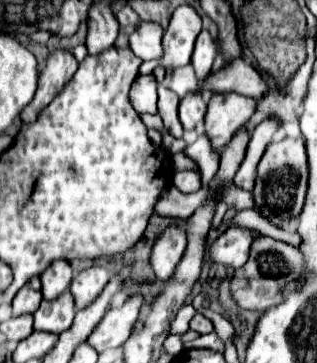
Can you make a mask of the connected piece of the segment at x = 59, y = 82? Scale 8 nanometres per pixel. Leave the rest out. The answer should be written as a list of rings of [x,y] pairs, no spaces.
[[[56,51],[48,57],[46,67],[40,71],[38,89],[34,95],[34,101],[20,113],[22,123],[34,123],[44,107],[50,105],[50,101],[64,91],[66,83],[72,79],[78,63],[72,53],[68,51]]]

